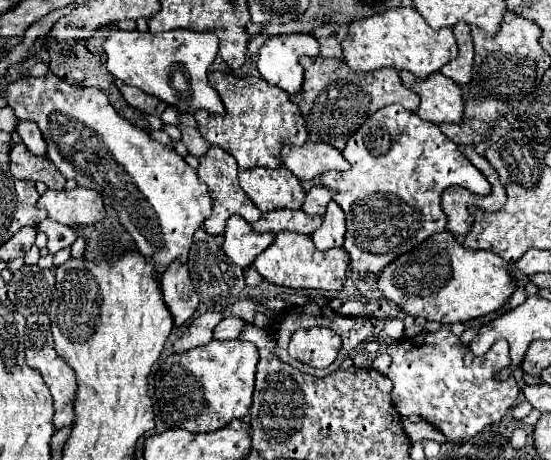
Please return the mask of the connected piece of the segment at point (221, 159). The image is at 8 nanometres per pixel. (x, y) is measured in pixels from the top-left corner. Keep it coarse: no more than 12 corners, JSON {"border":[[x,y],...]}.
{"border":[[221,147],[199,157],[197,175],[209,187],[211,235],[223,233],[233,213],[247,223],[259,207],[237,181],[235,157]]}

